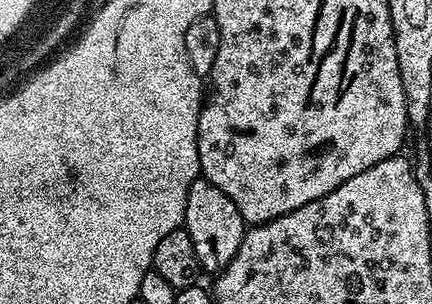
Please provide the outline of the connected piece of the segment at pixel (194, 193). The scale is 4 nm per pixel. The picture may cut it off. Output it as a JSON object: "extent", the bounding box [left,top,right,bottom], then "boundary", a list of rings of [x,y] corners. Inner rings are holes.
{"extent":[183,179,246,274],"boundary":[[[197,179],[190,183],[190,191],[186,195],[186,211],[184,212],[183,229],[190,235],[194,242],[194,255],[198,255],[198,263],[201,270],[206,274],[219,274],[234,259],[238,247],[242,243],[246,232],[246,226],[238,207],[230,200],[230,195],[214,183]]]}

